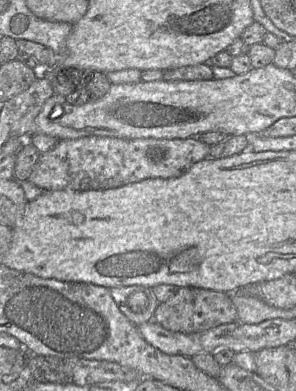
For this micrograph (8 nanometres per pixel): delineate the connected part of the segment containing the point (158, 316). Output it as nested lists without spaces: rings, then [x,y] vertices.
[[[179,287],[175,295],[159,303],[153,320],[167,330],[184,334],[199,333],[230,324],[237,321],[237,310],[231,294],[198,287]]]

